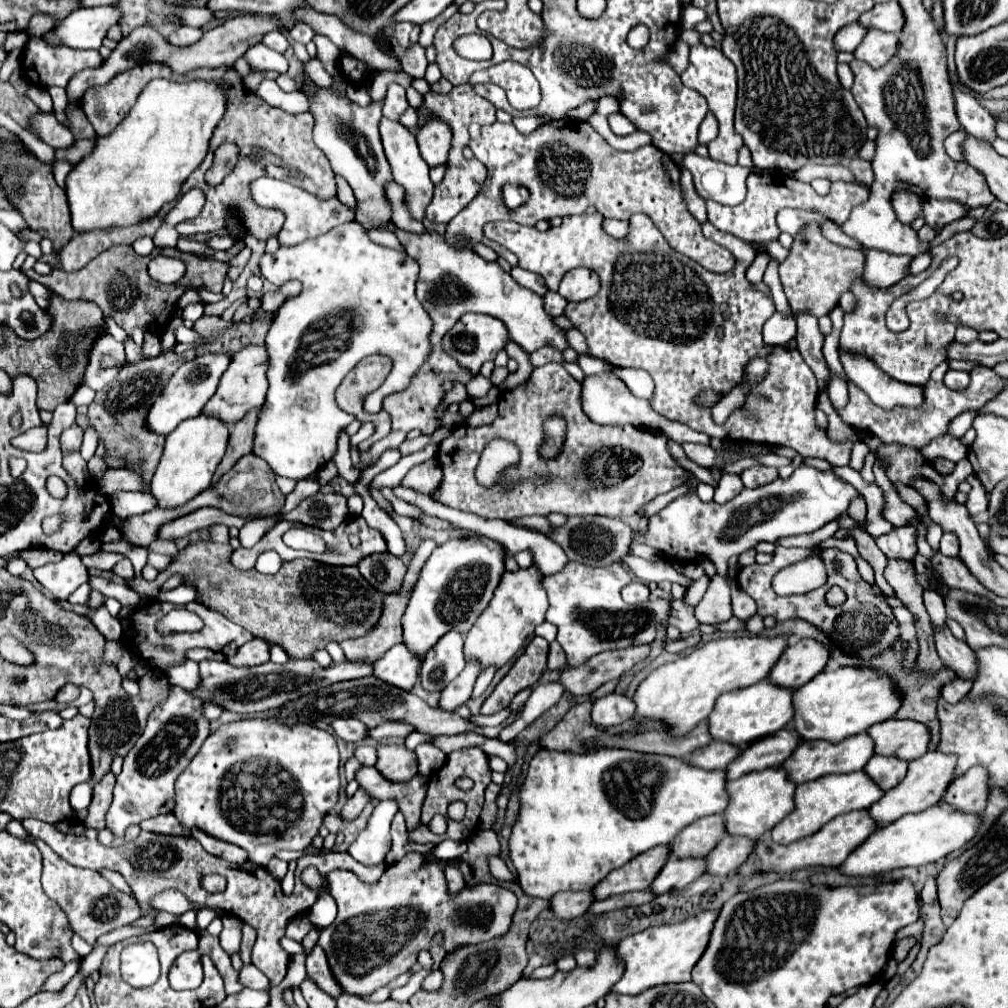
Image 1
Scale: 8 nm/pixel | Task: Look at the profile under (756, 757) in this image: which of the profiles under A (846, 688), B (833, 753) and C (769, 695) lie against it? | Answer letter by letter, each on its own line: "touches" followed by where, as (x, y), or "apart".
A: touches (796, 732)
B: touches (790, 754)
C: touches (764, 737)

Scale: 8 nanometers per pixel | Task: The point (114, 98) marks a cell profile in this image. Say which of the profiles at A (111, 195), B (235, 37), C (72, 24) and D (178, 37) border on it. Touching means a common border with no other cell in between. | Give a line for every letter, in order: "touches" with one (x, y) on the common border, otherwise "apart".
A: touches (137, 99)
B: touches (128, 70)
C: apart
D: apart

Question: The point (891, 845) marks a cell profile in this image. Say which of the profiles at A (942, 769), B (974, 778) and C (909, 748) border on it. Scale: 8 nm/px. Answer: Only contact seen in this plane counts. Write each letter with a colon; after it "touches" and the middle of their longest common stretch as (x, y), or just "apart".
A: touches (909, 813)
B: touches (959, 810)
C: apart

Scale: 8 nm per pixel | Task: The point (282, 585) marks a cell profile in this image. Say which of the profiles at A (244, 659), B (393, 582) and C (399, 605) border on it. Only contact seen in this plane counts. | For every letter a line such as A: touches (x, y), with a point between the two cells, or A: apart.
A: touches (263, 638)
B: touches (367, 581)
C: touches (373, 627)

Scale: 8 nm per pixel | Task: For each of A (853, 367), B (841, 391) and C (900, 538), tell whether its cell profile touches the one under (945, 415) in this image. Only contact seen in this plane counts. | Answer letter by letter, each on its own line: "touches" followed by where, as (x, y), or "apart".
A: touches (886, 408)
B: touches (848, 399)
C: apart

